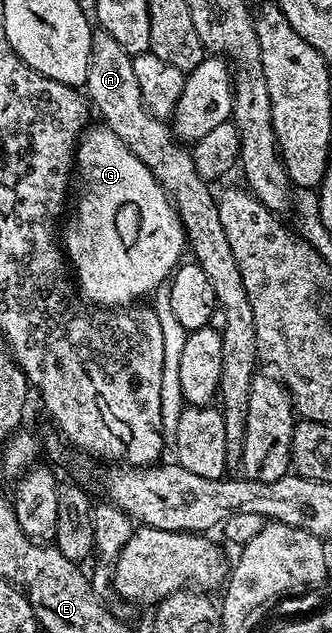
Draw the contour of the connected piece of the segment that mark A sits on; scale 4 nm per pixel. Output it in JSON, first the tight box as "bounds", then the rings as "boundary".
{"bounds":[84,29,260,468],"boundary":[[[95,29],[88,56],[84,94],[96,114],[102,117],[99,119],[109,130],[116,132],[116,136],[120,136],[120,140],[133,152],[136,160],[140,160],[140,164],[144,164],[144,168],[152,172],[152,176],[177,208],[182,226],[186,229],[189,253],[194,253],[191,254],[193,261],[204,268],[204,276],[208,276],[212,283],[212,292],[216,292],[217,309],[225,313],[225,327],[220,340],[222,367],[218,398],[224,420],[226,464],[227,467],[238,468],[242,465],[248,392],[252,390],[252,380],[260,366],[256,348],[256,319],[252,316],[252,304],[248,304],[248,292],[244,292],[244,280],[240,280],[236,256],[232,256],[228,236],[224,236],[224,224],[220,224],[216,194],[210,191],[213,189],[196,172],[193,153],[175,139],[173,129],[163,119],[157,118],[142,103],[140,84],[136,84],[136,72],[132,69],[133,63],[131,54],[123,46],[116,44],[116,40],[112,40],[106,30]]]}

